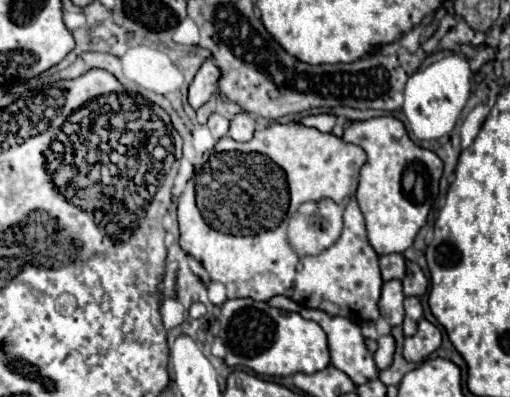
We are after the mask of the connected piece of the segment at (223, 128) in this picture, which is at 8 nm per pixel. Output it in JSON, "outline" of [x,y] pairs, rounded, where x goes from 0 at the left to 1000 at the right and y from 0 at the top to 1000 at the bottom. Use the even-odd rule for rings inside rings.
{"outline":[[[414,287],[406,317],[410,317],[410,327],[414,327],[414,338],[418,338],[422,353],[445,343],[445,332],[449,332],[449,302],[437,297],[437,292],[429,292],[429,287]]]}

